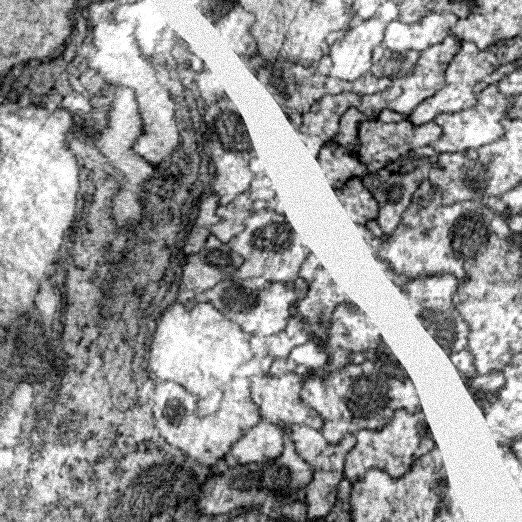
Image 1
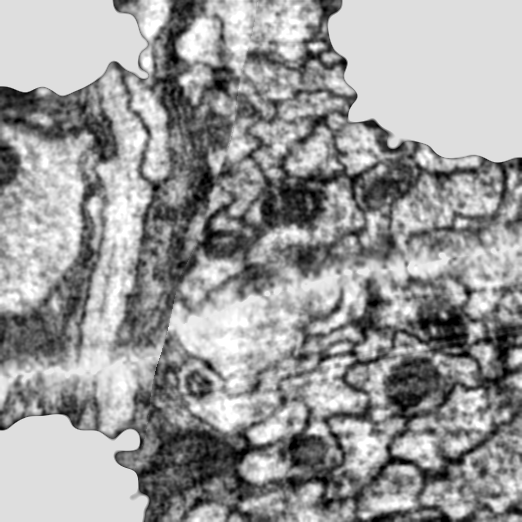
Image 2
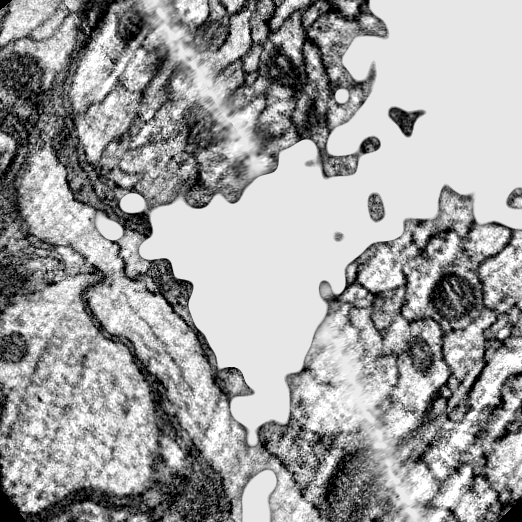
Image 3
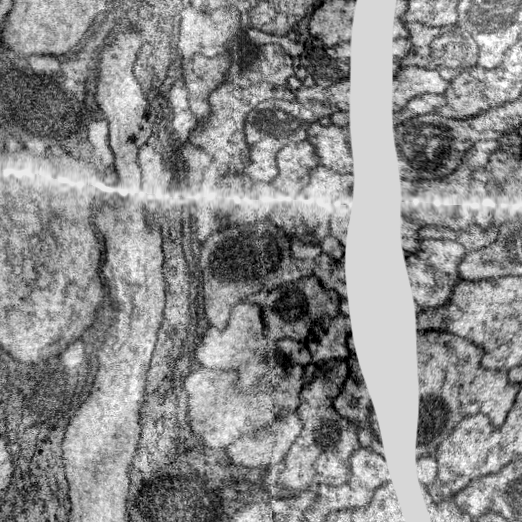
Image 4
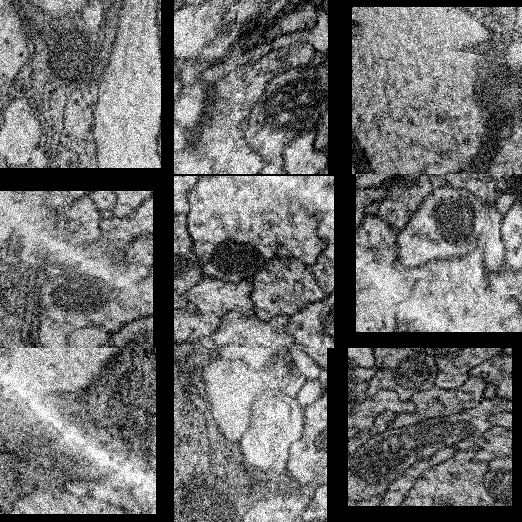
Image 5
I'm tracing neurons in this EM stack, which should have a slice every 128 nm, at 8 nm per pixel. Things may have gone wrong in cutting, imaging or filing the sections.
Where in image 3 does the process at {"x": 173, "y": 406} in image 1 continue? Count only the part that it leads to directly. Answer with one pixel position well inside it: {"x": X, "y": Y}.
{"x": 323, "y": 409}

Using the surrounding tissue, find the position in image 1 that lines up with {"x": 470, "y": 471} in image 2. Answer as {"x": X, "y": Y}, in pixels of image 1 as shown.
{"x": 403, "y": 496}

